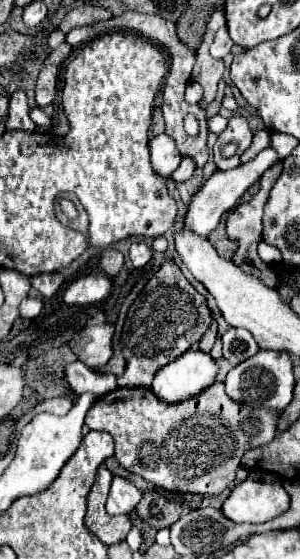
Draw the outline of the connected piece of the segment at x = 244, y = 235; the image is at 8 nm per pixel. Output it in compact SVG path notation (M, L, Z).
M273 165L271 169L267 169L267 173L263 173L263 179L261 179L261 189L253 195L253 199L247 201L247 203L237 205L237 207L227 215L227 235L229 235L229 239L239 241L239 249L237 249L237 253L235 253L235 261L237 261L247 273L251 273L251 275L263 279L263 281L265 281L267 285L271 285L273 289L277 289L277 277L273 275L273 271L271 271L267 265L261 263L261 259L259 259L259 255L257 255L257 243L261 241L261 217L263 217L263 205L267 203L269 191L271 191L271 187L275 185L279 173L281 173L281 165Z

